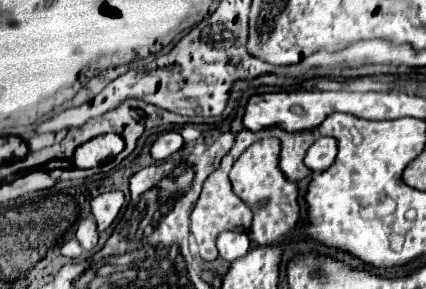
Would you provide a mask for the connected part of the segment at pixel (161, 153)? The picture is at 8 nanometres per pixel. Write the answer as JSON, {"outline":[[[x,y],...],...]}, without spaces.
{"outline":[[[165,132],[165,134],[161,134],[153,142],[153,146],[149,148],[149,154],[151,154],[151,158],[155,162],[159,162],[159,160],[165,160],[167,156],[171,156],[173,152],[181,150],[183,144],[185,144],[185,140],[181,138],[181,134],[177,134],[177,132]]]}

